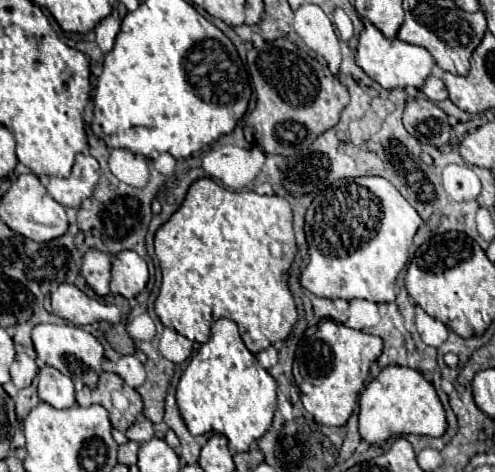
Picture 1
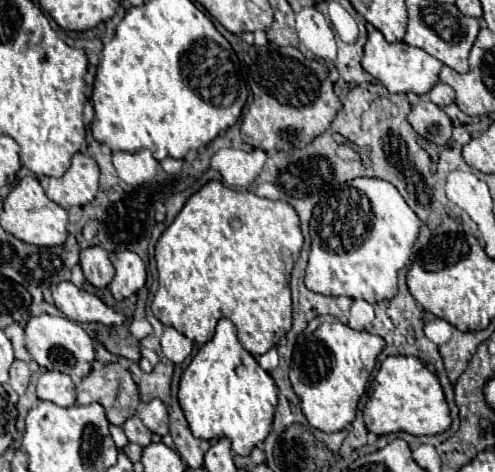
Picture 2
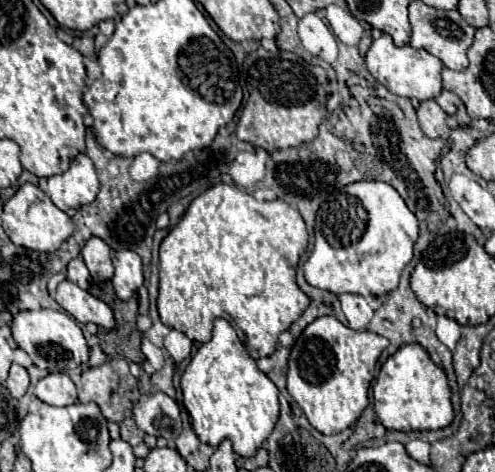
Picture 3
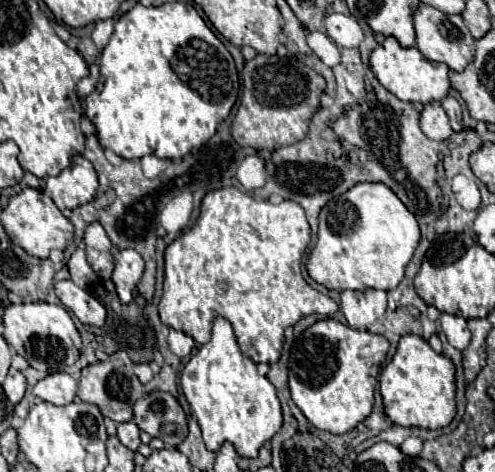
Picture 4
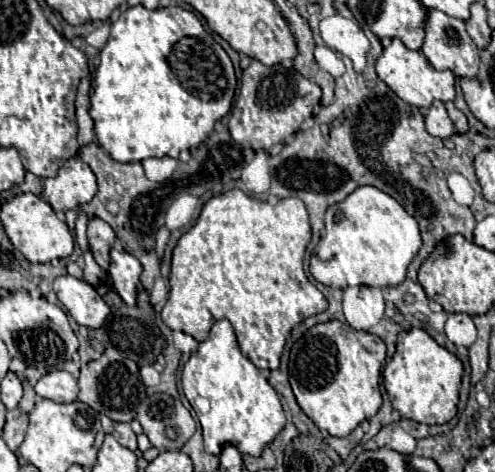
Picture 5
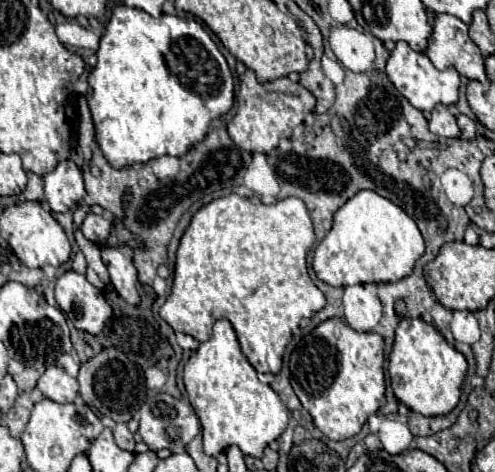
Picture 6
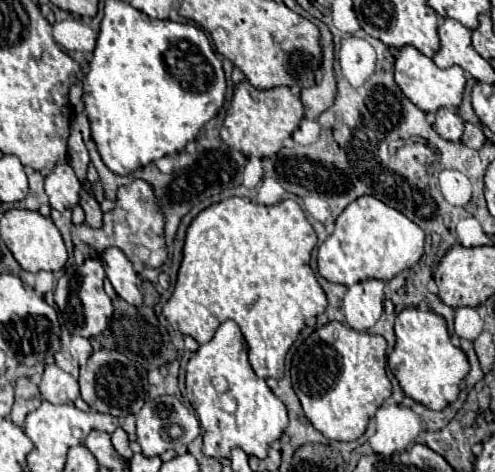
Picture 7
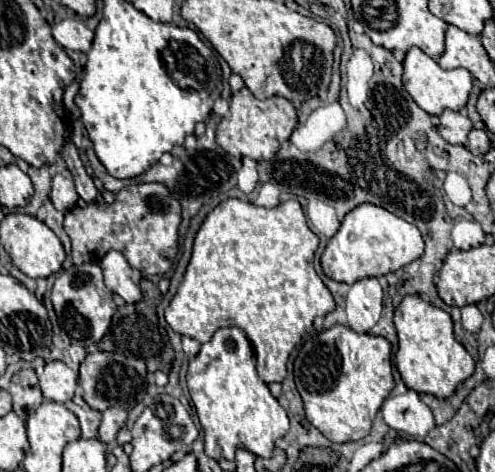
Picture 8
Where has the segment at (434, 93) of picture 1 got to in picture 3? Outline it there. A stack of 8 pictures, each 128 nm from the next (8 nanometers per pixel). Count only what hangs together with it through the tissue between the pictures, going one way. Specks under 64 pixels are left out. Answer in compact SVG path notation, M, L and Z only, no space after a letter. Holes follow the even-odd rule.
M442 90L440 96L436 98L436 102L438 102L438 106L440 106L446 114L450 114L450 116L454 116L456 110L458 110L458 106L460 106L460 98L458 98L454 92L448 92L448 90Z

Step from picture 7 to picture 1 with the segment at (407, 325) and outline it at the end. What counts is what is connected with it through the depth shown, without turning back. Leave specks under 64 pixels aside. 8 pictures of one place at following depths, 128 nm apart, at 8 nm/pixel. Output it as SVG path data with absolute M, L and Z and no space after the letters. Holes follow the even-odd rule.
M386 366L360 396L360 436L370 444L384 444L390 436L426 434L442 436L446 432L446 412L434 386L422 372L406 366Z

